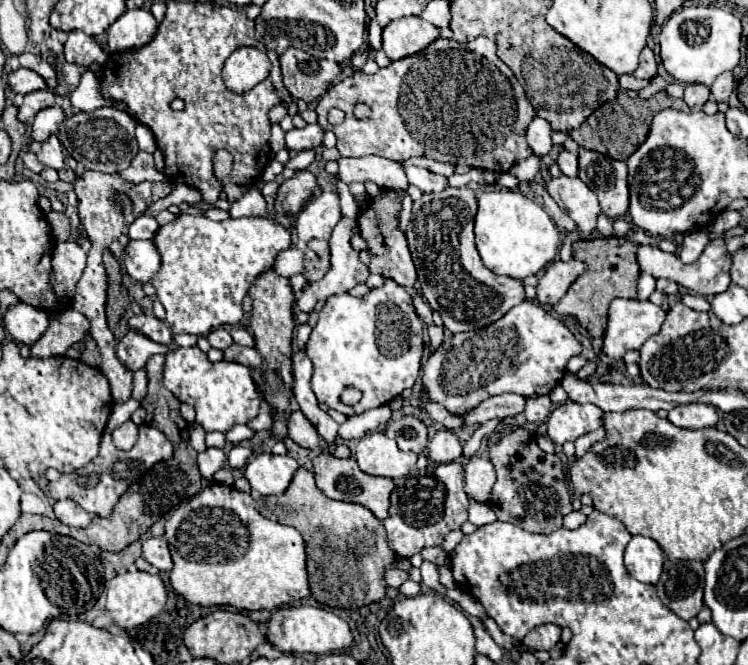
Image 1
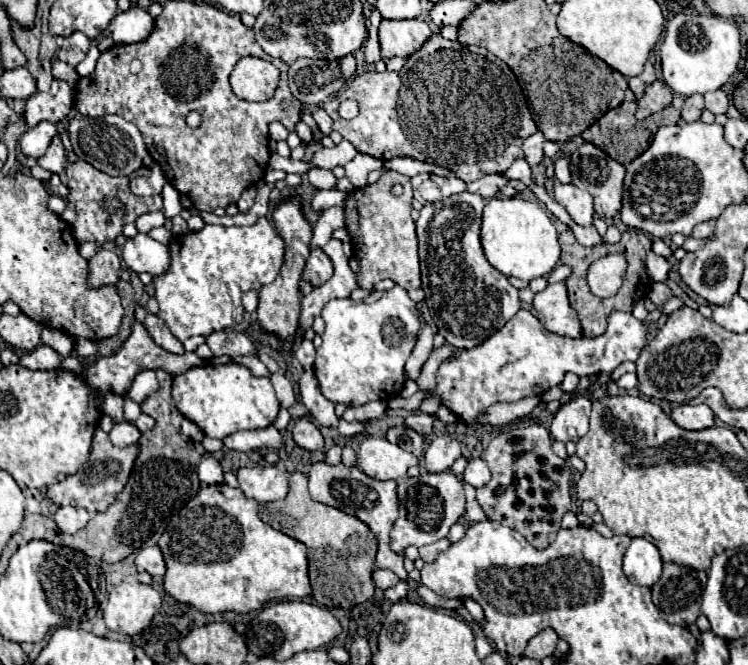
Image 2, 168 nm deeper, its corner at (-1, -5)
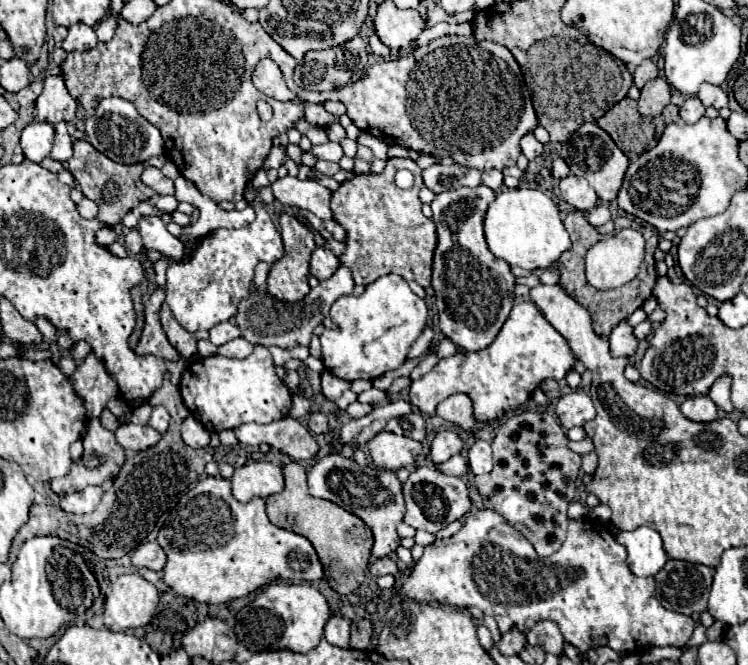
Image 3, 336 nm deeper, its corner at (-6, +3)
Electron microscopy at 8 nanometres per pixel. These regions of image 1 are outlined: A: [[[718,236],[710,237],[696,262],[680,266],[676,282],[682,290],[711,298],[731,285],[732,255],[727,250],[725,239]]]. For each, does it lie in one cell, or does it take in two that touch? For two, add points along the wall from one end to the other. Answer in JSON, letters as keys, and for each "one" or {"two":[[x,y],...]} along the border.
{"A":"one"}

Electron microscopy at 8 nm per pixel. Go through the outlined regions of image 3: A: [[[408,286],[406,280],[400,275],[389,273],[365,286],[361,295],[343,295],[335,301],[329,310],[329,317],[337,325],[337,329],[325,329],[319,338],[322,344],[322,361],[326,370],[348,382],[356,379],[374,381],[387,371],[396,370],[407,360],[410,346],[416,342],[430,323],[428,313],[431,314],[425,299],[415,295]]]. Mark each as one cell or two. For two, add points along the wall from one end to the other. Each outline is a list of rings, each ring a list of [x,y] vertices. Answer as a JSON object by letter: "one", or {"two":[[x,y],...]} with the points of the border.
{"A":"one"}

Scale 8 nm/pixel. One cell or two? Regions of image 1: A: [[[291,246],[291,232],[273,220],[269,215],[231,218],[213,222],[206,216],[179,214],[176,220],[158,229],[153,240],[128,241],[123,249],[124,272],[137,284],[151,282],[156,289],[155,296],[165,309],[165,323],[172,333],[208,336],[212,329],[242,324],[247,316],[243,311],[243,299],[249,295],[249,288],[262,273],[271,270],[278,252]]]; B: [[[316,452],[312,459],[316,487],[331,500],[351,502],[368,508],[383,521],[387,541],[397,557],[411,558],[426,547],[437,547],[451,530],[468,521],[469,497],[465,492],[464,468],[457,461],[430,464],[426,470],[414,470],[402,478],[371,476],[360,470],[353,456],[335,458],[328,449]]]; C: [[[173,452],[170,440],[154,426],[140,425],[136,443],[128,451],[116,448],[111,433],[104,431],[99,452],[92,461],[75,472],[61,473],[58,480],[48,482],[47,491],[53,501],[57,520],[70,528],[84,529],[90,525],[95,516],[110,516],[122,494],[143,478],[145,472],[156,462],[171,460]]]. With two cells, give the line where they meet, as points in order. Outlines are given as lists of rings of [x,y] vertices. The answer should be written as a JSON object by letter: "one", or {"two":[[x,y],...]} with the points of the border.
{"A":{"two":[[153,240],[160,258],[160,264],[157,271],[151,277],[151,281]]},"B":{"two":[[393,479],[394,485],[389,495],[388,512],[383,521]]},"C":{"two":[[53,502],[64,498],[73,499],[95,515]]}}

